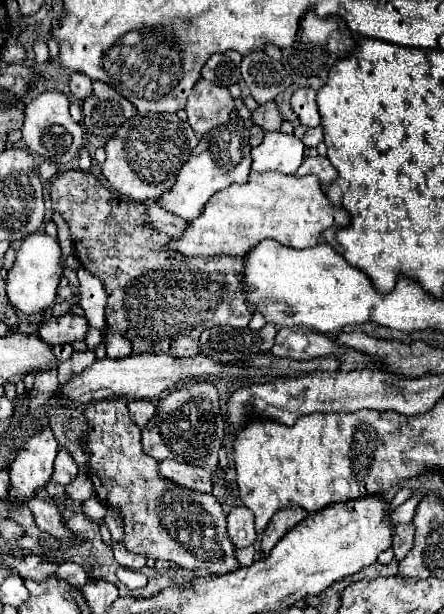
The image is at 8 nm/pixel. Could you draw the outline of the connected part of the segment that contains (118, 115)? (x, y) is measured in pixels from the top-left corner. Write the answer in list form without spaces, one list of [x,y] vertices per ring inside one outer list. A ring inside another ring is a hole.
[[[94,82],[92,88],[92,94],[82,102],[84,126],[100,138],[110,138],[126,120],[136,116],[136,108],[108,84]]]

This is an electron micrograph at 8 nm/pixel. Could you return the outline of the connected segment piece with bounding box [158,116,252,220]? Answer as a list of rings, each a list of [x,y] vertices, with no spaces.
[[[242,118],[230,120],[226,126],[222,126],[216,134],[200,136],[198,146],[190,154],[190,160],[180,168],[178,180],[174,182],[174,188],[170,192],[162,194],[158,198],[158,206],[164,208],[170,214],[176,214],[182,220],[194,220],[202,216],[202,208],[210,200],[212,194],[232,186],[232,184],[244,184],[250,174],[250,144],[248,144],[250,130]]]

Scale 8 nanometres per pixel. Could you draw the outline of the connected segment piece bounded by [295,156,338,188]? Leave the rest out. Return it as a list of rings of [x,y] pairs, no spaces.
[[[306,156],[304,162],[300,164],[300,168],[296,171],[296,176],[303,177],[306,174],[316,174],[322,182],[322,186],[330,186],[330,182],[336,180],[338,172],[336,168],[330,164],[328,158],[322,158],[322,156]]]

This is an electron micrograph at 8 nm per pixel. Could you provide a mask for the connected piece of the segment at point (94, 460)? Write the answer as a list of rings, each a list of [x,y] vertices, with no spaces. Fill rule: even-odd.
[[[124,400],[90,402],[84,408],[84,416],[88,418],[88,432],[82,450],[88,454],[88,466],[90,466],[88,478],[94,484],[96,498],[120,514],[124,524],[122,544],[126,546],[126,550],[154,560],[168,560],[186,570],[204,568],[212,574],[234,572],[240,564],[234,556],[234,544],[230,542],[226,532],[226,516],[216,496],[182,488],[180,484],[166,480],[166,476],[158,476],[158,462],[142,450],[140,444],[142,434],[140,428],[130,420],[126,402]]]

